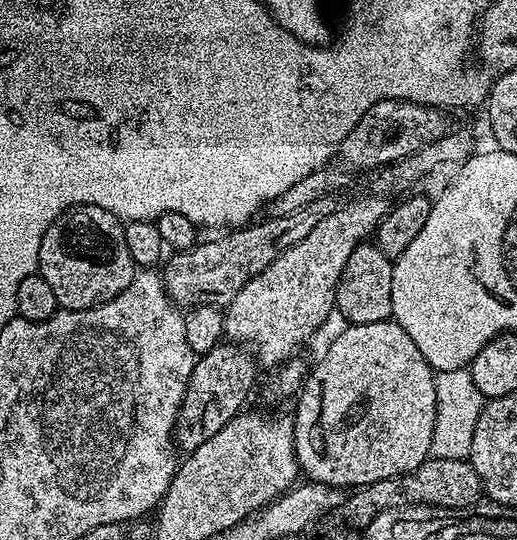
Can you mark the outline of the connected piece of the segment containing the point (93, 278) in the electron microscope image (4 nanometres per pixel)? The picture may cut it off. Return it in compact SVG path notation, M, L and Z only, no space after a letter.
M96 205L71 207L56 217L48 233L44 233L37 274L42 275L52 293L56 293L59 308L79 311L112 301L112 297L128 289L136 274L122 220Z

